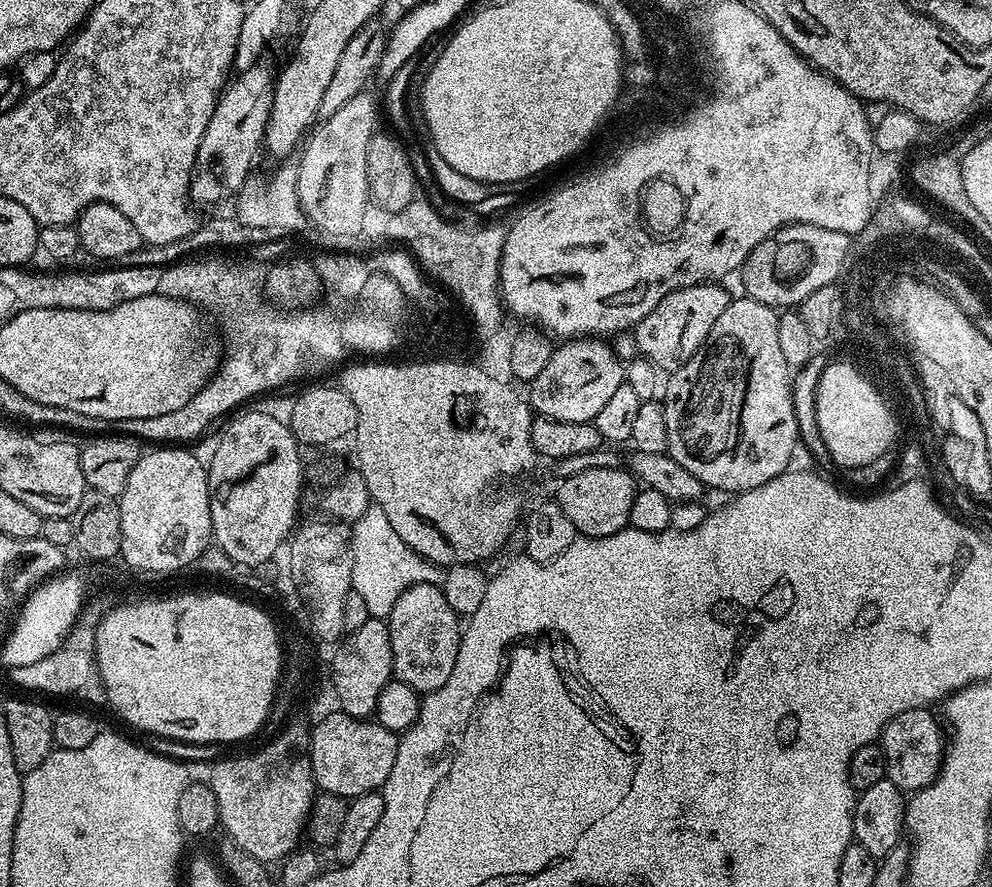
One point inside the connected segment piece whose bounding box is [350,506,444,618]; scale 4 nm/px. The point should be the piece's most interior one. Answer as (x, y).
(383, 568)

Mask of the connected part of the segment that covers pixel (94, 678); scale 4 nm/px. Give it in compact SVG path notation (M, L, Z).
M89 599L85 608L88 609L88 624L84 624L80 632L69 632L61 645L40 662L15 668L20 672L21 689L33 688L36 692L61 692L64 696L85 700L88 704L105 703L104 683L100 677L100 667L96 665L96 641L92 636L88 636L88 628L92 628L92 620L96 620L96 612L108 611L108 600Z

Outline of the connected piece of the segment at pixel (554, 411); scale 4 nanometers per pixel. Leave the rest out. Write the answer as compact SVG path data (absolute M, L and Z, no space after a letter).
M579 337L561 344L564 345L553 349L545 369L529 383L529 405L543 419L591 423L607 399L624 383L625 367L603 339Z

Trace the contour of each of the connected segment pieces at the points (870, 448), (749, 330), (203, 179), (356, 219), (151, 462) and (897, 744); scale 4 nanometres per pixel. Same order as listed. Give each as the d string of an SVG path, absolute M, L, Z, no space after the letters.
M852 362L826 364L817 386L816 406L822 441L826 442L834 464L841 469L866 466L872 456L880 453L880 448L886 447L888 436L892 436L892 420L888 420L880 396L876 396L876 392L872 392L856 372L852 372Z
M751 298L733 299L722 310L718 322L714 322L714 330L710 330L704 345L677 372L671 373L663 385L667 453L709 489L721 488L727 494L749 492L789 471L788 463L798 450L792 405L794 380L778 343L779 321L777 309L768 304Z
M257 62L243 69L240 77L237 80L235 77L216 101L214 114L210 114L210 126L206 126L202 146L198 146L196 165L192 167L190 196L195 203L197 200L200 204L216 204L227 196L235 197L253 171L252 159L264 143L264 131L276 89L274 72L262 65Z
M371 91L354 94L346 106L323 117L311 129L296 164L296 199L307 223L324 232L329 245L344 250L360 236L364 228L364 215L370 209L368 183L366 182L366 146L378 131L376 100Z
M156 446L153 449L153 452L145 451L134 470L130 470L130 478L126 478L124 491L118 497L122 518L120 556L140 572L176 572L187 564L188 567L195 565L212 540L208 470L205 461L188 452L192 450L187 447Z
M907 708L902 714L895 716L878 737L880 749L886 758L886 778L905 794L917 792L920 788L932 784L934 778L940 774L940 764L944 760L946 747L946 732L941 721L936 721L930 713L928 708Z

